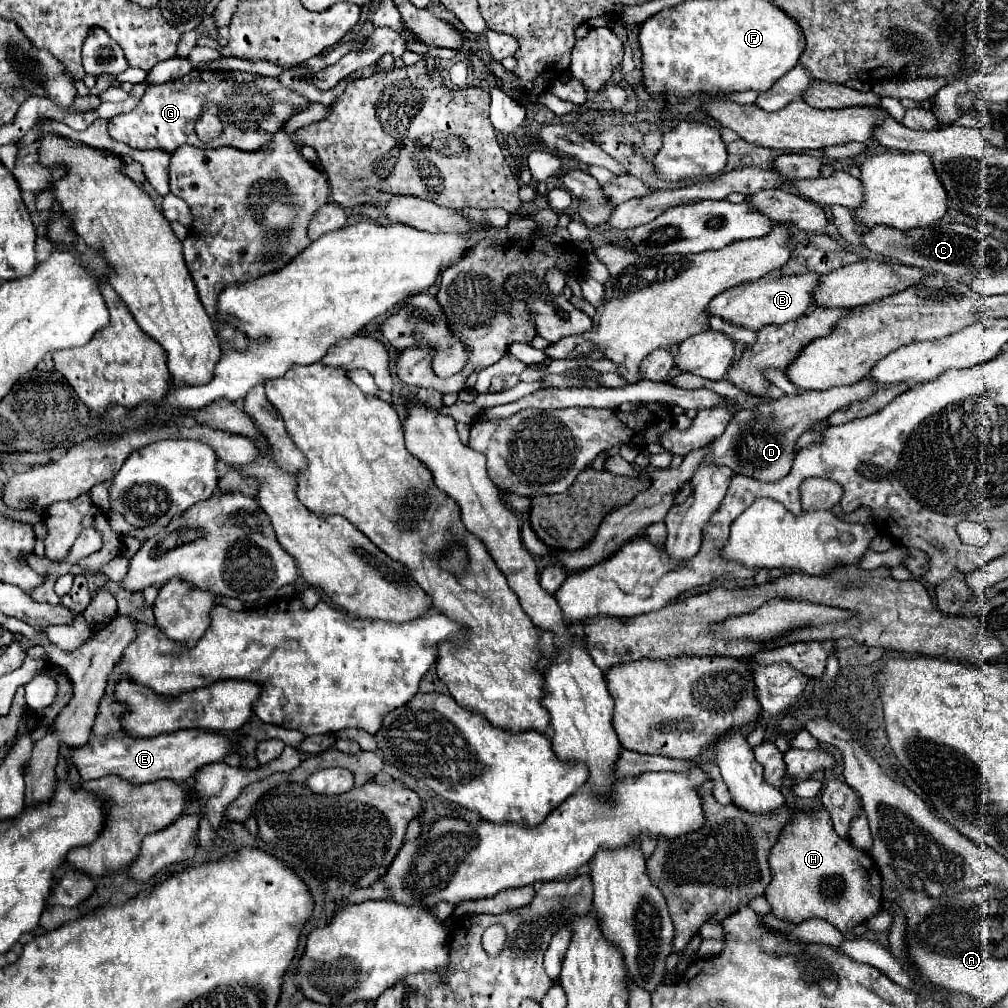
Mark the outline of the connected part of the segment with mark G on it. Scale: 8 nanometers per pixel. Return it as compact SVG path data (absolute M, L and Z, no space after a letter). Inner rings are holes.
M194 71L182 79L166 81L162 85L150 85L144 91L140 103L124 115L116 115L108 121L108 133L114 141L124 141L132 149L164 149L174 153L180 145L196 145L194 131L202 103L214 101L222 107L224 133L210 143L210 147L236 147L242 151L256 151L266 145L274 133L290 119L296 107L306 109L308 101L280 85L274 77L260 77L238 71Z

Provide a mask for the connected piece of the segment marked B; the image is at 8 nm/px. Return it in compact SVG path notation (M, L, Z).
M778 273L766 275L754 283L744 283L738 287L732 287L730 291L720 293L714 297L708 305L708 315L710 317L720 317L724 321L736 323L744 329L758 331L770 323L786 323L794 321L816 307L812 307L812 291L818 285L820 275L818 273L804 273L804 275L794 275L794 277L780 277Z

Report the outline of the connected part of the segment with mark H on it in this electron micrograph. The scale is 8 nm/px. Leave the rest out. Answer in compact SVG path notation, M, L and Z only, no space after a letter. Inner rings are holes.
M816 809L812 813L798 813L792 819L792 823L786 825L784 831L780 833L776 845L770 851L768 863L772 869L772 881L766 887L764 897L770 903L770 913L776 915L778 919L802 923L806 919L818 917L832 923L840 933L848 933L862 921L876 915L882 905L882 889L880 889L882 877L878 873L876 861L870 857L870 853L856 849L850 843L850 839L836 835L826 809Z

